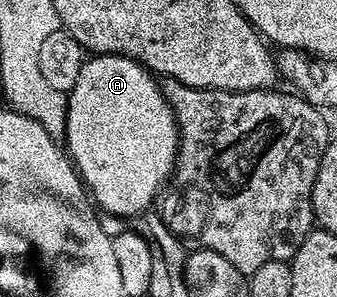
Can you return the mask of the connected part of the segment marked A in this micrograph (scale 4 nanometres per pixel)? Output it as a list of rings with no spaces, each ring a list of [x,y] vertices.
[[[97,54],[88,57],[83,63],[77,80],[72,84],[67,94],[67,119],[65,120],[65,132],[62,137],[65,139],[65,150],[69,155],[71,163],[79,173],[79,179],[87,188],[87,193],[94,205],[104,214],[116,214],[126,220],[131,220],[134,214],[147,210],[160,197],[161,191],[170,183],[175,172],[175,157],[179,155],[179,126],[175,122],[175,114],[167,97],[163,94],[162,85],[157,81],[156,75],[152,74],[146,66],[137,60],[126,58],[123,54]]]

